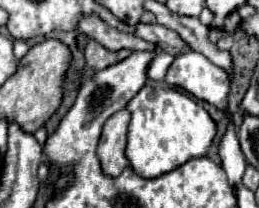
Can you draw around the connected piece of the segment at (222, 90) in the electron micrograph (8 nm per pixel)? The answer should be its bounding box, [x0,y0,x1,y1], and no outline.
[166,51,232,119]

